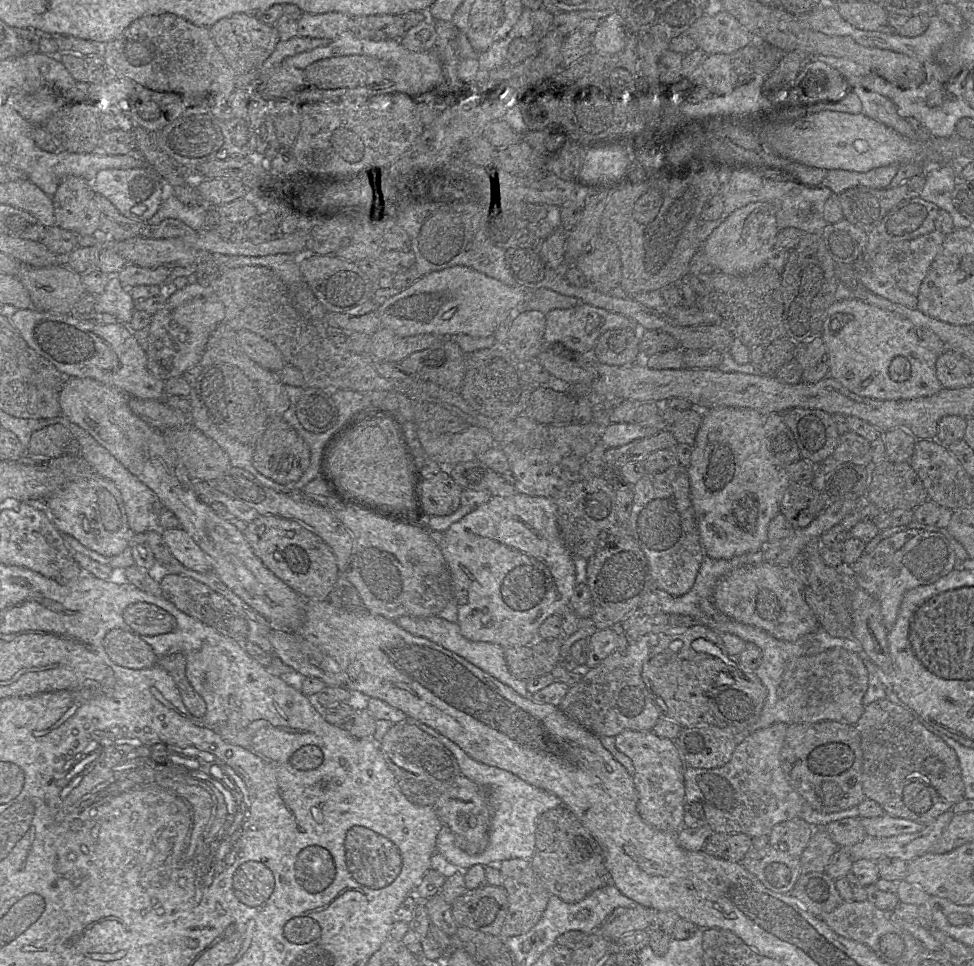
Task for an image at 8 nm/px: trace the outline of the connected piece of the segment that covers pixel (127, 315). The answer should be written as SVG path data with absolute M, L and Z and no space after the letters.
M110 276L104 291L96 297L93 312L110 314L117 323L127 325L135 311L134 300L127 290L117 276Z

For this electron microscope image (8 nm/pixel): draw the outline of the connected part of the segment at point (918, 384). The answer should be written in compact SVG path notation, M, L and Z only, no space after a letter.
M858 299L836 301L827 311L821 337L827 350L829 376L859 396L914 399L931 396L943 388L936 375L936 361L946 345L932 331L896 313Z

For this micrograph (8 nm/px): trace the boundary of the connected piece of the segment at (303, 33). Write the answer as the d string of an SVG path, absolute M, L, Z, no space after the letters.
M331 11L325 13L302 13L297 20L298 37L333 39L347 31L349 16Z

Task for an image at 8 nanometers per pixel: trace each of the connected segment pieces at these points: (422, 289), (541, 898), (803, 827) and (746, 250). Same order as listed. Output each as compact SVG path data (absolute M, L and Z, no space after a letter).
M456 265L449 268L445 268L439 271L433 271L426 275L421 276L418 280L416 280L409 287L404 290L398 292L397 294L381 300L378 302L378 317L380 319L381 327L389 329L393 331L395 334L399 336L415 336L421 334L434 334L440 336L442 338L452 337L458 334L465 334L473 337L487 337L491 336L496 329L496 327L502 322L510 313L510 311L522 303L527 298L527 292L532 292L533 290L524 290L517 286L508 286L503 284L502 282L489 277L481 272L478 272L472 268Z
M513 858L498 864L502 886L508 894L508 911L501 929L502 938L518 936L527 933L542 917L550 894L537 877L531 860Z
M800 817L775 825L770 833L768 845L799 857L808 845L815 828Z
M752 202L733 211L702 244L701 250L707 256L715 271L730 275L746 275L766 264L775 247L779 228L775 209L768 202Z

